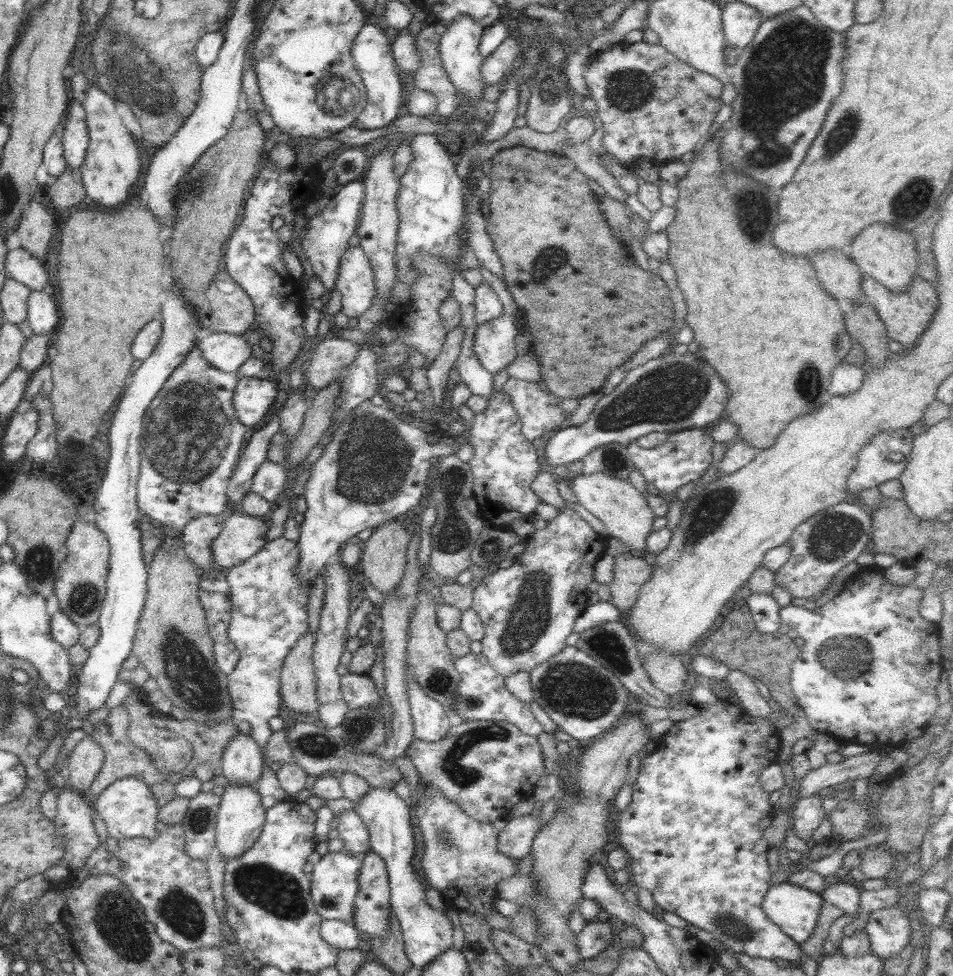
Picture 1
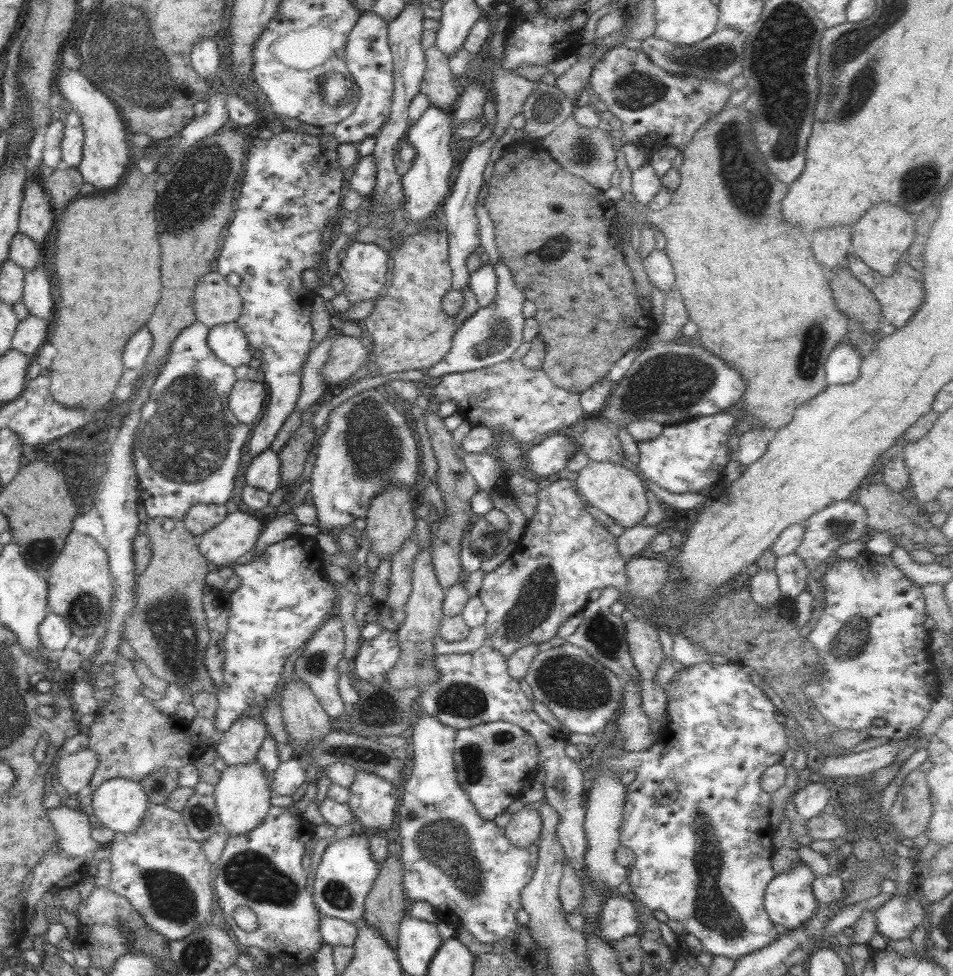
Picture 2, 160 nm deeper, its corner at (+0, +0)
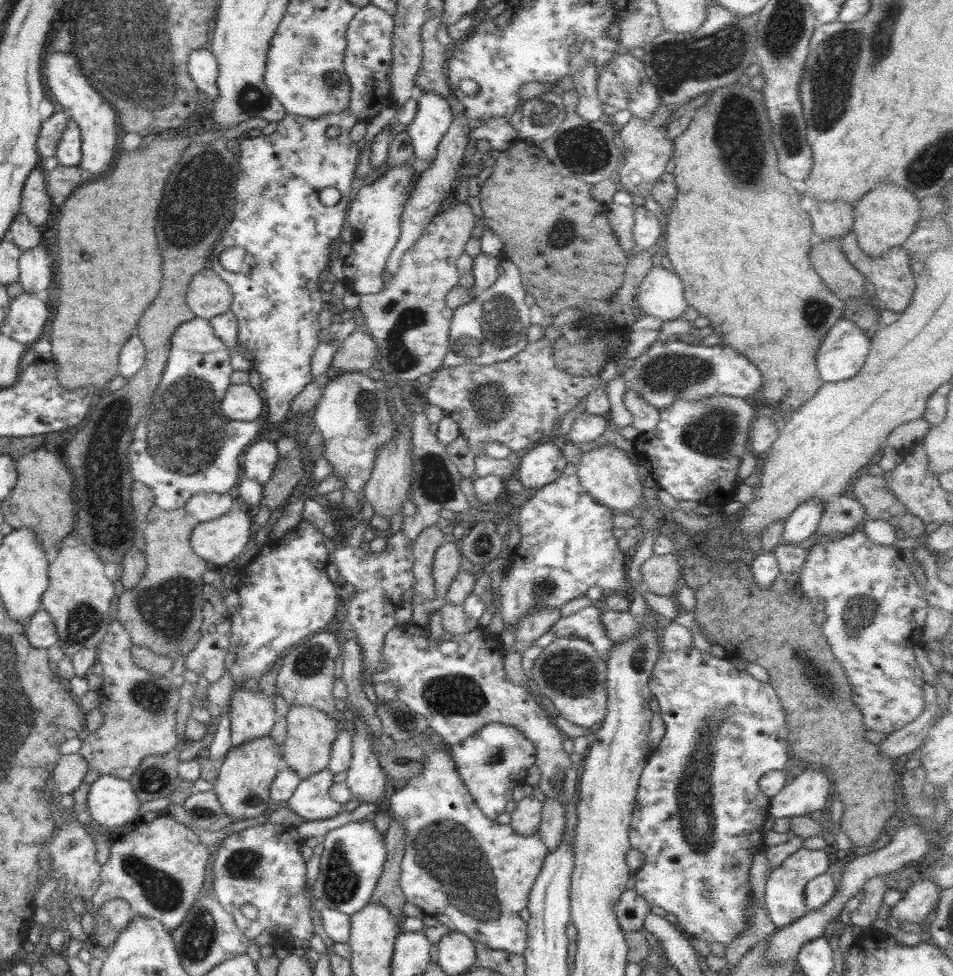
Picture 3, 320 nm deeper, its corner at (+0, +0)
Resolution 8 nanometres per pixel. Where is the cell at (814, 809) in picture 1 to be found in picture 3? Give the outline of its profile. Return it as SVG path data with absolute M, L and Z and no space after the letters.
M809 767L771 798L769 814L782 818L826 810L833 796L830 785L828 777L818 767Z

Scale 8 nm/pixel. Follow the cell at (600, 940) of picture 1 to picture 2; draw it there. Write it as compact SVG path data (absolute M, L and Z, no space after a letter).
M610 897L601 912L599 926L595 933L605 941L612 942L626 936L635 936L639 932L639 905L626 897Z

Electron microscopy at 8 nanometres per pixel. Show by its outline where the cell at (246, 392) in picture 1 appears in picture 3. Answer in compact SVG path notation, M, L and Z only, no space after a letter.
M249 383L230 384L222 399L221 410L229 419L252 422L261 416L263 406L259 392Z

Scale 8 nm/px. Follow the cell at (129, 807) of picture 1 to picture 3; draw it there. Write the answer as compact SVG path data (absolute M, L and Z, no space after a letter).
M104 775L90 785L86 809L92 815L94 825L106 828L136 822L141 805L129 780Z

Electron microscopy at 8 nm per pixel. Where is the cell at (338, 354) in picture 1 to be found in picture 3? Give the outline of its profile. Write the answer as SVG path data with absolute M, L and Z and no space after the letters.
M355 328L335 352L332 366L341 372L365 373L377 364L378 349L374 339L365 329Z

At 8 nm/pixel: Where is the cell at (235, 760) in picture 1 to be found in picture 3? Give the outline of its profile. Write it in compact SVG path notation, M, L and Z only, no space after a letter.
M242 686L231 694L229 704L230 750L250 740L270 735L278 715L274 711L274 700L269 694L262 689L250 691Z

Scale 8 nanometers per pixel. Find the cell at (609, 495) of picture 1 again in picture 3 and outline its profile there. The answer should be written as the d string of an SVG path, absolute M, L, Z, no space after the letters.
M608 441L598 448L583 452L581 461L577 464L577 475L588 494L612 512L620 511L625 514L640 502L643 487L637 466L626 457L625 451Z

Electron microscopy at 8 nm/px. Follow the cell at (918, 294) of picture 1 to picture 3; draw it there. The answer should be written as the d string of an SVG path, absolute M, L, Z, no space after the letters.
M850 230L844 234L844 238L840 238L840 248L842 248L842 254L844 258L859 270L867 280L869 280L875 288L875 295L879 300L883 308L893 310L900 314L912 300L913 292L915 291L915 275L910 268L911 258L907 255L907 252L902 246L896 246L896 248L890 248L888 252L884 252L884 256L880 258L872 258L868 254L864 254L856 242L856 234Z

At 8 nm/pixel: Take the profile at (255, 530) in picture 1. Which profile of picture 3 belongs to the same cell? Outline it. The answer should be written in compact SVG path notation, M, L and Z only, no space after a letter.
M230 509L214 520L195 522L191 534L193 551L208 562L227 565L248 549L250 513Z

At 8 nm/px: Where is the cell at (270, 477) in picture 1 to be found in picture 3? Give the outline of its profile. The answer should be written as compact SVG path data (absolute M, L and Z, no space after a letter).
M260 436L247 446L242 472L248 478L263 485L270 480L269 476L279 459L276 444Z

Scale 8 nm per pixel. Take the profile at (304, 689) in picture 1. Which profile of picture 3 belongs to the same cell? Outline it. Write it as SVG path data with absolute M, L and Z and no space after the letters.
M303 704L290 705L285 717L287 732L281 753L283 753L289 768L296 772L301 779L326 769L331 759L332 744L336 741L336 736L341 729L340 724L329 718L327 713Z

